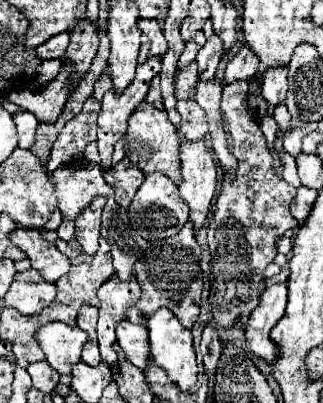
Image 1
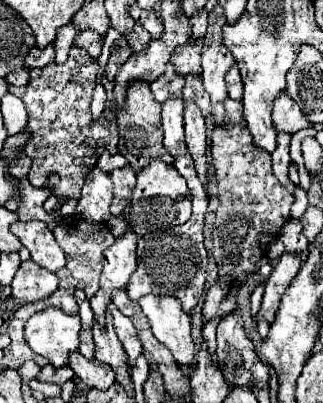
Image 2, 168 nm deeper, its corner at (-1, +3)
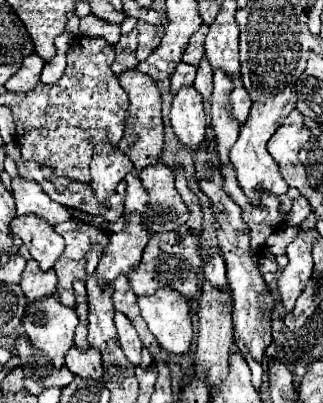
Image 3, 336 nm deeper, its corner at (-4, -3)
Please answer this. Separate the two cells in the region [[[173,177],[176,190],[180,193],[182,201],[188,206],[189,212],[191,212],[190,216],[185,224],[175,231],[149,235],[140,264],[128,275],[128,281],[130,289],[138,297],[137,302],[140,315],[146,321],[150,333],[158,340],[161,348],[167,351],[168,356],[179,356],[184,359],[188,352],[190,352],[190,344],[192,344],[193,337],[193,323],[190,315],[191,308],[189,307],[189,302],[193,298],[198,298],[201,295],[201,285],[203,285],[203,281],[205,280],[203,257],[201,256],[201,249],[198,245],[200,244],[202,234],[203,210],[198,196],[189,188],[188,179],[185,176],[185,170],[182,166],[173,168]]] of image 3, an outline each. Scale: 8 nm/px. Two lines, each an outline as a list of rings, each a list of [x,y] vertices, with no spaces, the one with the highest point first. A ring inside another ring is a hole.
[[[182,166],[173,168],[173,177],[176,190],[191,212],[190,216],[185,224],[175,231],[149,235],[140,264],[128,275],[128,281],[130,289],[137,297],[151,296],[161,288],[170,288],[178,292],[181,298],[191,302],[193,298],[198,298],[201,295],[201,285],[205,280],[203,257],[198,245],[202,234],[203,210],[198,196],[189,188],[188,179]]]
[[[161,288],[152,293],[151,296],[138,297],[138,306],[140,315],[146,321],[150,333],[158,340],[163,350],[166,350],[168,356],[179,356],[183,359],[190,352],[192,344],[192,320],[189,302],[181,298],[178,292],[170,288]]]

